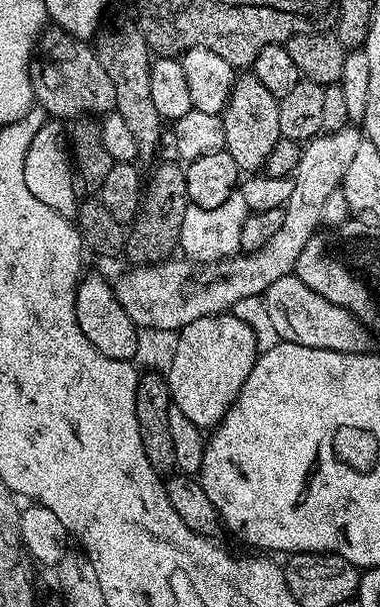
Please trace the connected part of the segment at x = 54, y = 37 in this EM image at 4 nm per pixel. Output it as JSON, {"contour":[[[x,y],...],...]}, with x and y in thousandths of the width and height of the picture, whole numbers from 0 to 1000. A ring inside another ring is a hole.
{"contour":[[[121,48],[105,59],[105,82],[97,86],[95,97],[95,115],[84,124],[89,161],[97,175],[121,181],[124,191],[145,198],[192,199],[208,193],[266,193],[300,183],[305,145],[295,142],[284,120],[274,120],[274,107],[263,107],[250,79],[234,69],[192,64],[174,51]]]}

